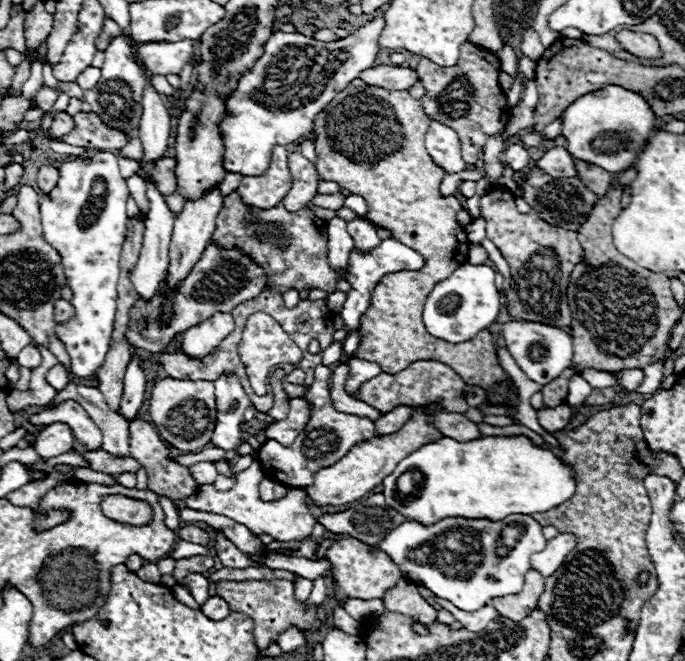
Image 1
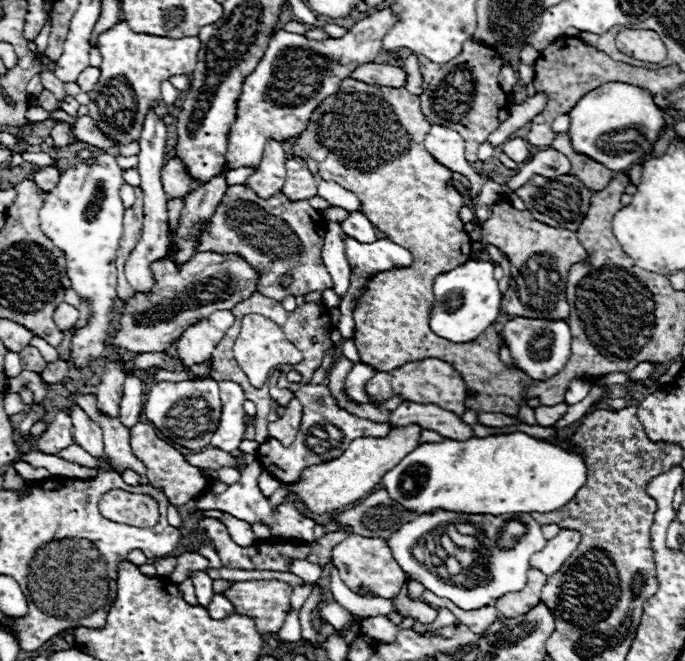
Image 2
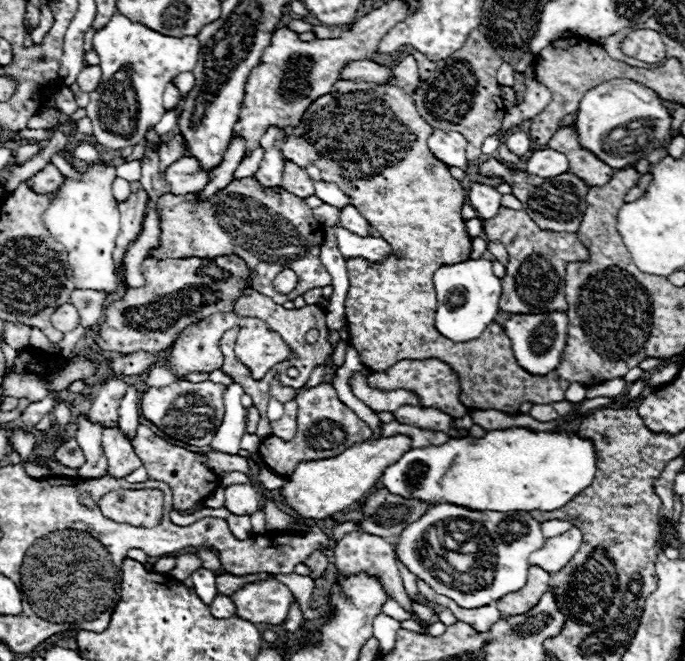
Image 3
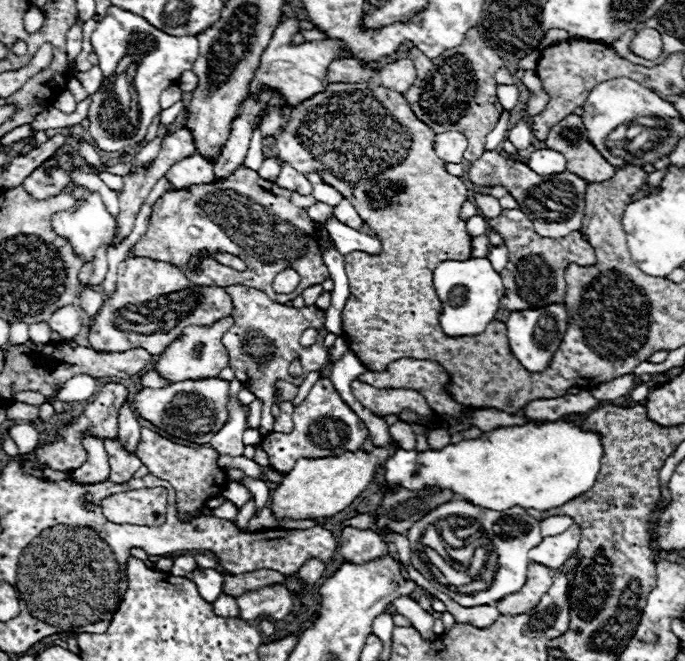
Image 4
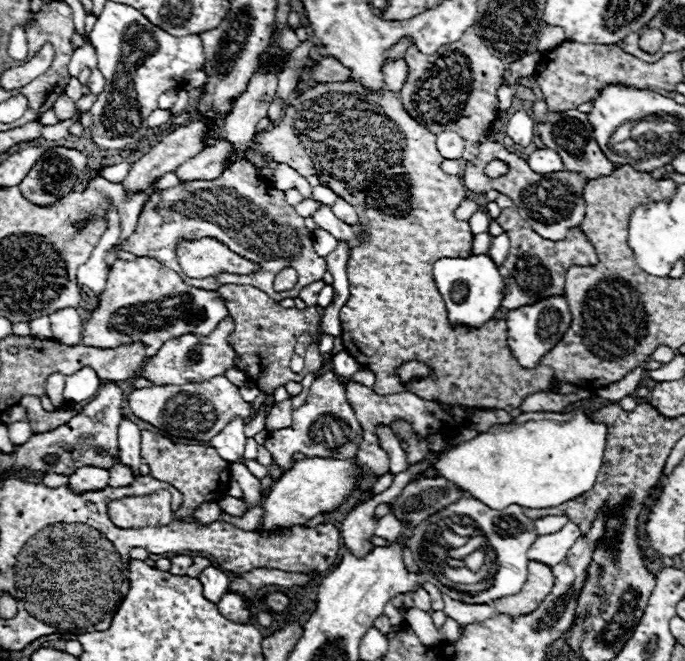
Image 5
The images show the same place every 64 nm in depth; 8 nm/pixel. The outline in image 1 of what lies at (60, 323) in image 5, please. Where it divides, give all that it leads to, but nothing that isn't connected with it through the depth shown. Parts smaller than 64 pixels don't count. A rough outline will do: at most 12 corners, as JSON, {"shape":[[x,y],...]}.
{"shape":[[66,300],[54,304],[58,324],[74,316],[74,306]]}

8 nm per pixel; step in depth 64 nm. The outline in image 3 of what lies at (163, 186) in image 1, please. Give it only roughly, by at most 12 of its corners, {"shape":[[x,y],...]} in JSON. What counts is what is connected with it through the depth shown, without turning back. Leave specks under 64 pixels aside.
{"shape":[[194,156],[166,168],[168,192],[202,190],[210,174]]}

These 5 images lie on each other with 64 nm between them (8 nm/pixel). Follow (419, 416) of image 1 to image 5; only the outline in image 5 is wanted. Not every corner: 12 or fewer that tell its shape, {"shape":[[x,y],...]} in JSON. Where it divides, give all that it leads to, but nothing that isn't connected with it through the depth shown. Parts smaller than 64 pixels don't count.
{"shape":[[298,460],[260,502],[258,532],[304,526],[354,492],[360,466]]}

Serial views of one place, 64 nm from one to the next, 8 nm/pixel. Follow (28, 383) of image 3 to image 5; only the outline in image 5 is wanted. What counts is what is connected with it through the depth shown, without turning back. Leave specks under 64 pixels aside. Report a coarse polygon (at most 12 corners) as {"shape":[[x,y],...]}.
{"shape":[[22,398],[34,434],[66,424],[78,414],[72,402],[46,412],[40,398]]}

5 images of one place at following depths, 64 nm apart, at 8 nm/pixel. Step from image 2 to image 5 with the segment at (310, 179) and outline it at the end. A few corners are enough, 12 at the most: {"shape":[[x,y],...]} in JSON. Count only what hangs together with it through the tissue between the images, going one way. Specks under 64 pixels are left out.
{"shape":[[276,164],[268,182],[278,190],[296,188],[310,198],[312,186],[296,170]]}

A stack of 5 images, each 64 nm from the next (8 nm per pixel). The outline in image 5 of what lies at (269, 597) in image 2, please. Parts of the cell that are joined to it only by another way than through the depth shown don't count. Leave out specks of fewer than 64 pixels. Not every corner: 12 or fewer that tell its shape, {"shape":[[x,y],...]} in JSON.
{"shape":[[270,594],[264,602],[274,612],[288,606],[284,594]]}

